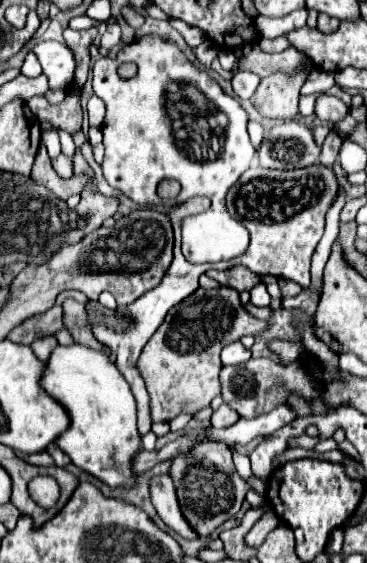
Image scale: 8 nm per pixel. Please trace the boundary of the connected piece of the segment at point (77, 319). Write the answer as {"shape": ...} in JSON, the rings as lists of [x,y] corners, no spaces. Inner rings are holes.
{"shape":[[[68,298],[68,300],[64,300],[62,308],[64,308],[64,324],[66,324],[68,330],[72,332],[76,343],[91,346],[105,354],[110,354],[110,349],[100,344],[98,340],[92,336],[92,332],[90,332],[90,328],[88,328],[88,322],[84,320],[84,304]]]}

